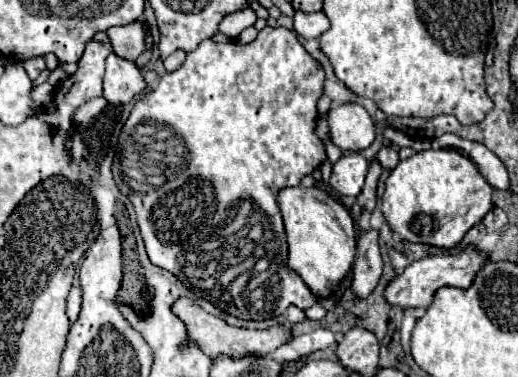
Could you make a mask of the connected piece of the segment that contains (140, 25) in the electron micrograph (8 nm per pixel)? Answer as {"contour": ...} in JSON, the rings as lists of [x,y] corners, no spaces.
{"contour":[[[134,20],[130,24],[110,28],[108,36],[114,52],[126,60],[136,60],[146,50],[146,26],[146,20]]]}

